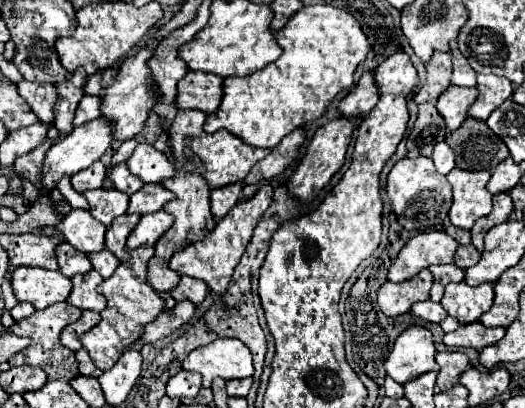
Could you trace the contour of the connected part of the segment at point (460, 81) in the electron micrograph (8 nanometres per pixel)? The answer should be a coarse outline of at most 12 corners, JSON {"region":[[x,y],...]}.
{"region":[[458,43],[454,55],[452,85],[476,87],[476,71],[466,63]]}

